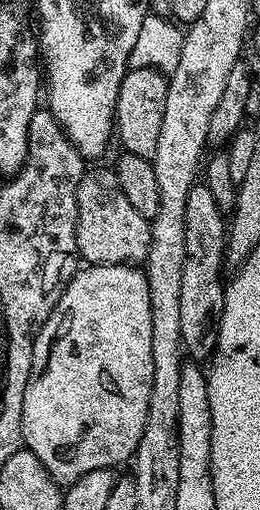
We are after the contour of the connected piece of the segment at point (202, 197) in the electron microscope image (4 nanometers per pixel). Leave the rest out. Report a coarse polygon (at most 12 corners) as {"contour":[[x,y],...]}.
{"contour":[[205,182],[184,206],[180,334],[206,362],[224,310],[228,224]]}

